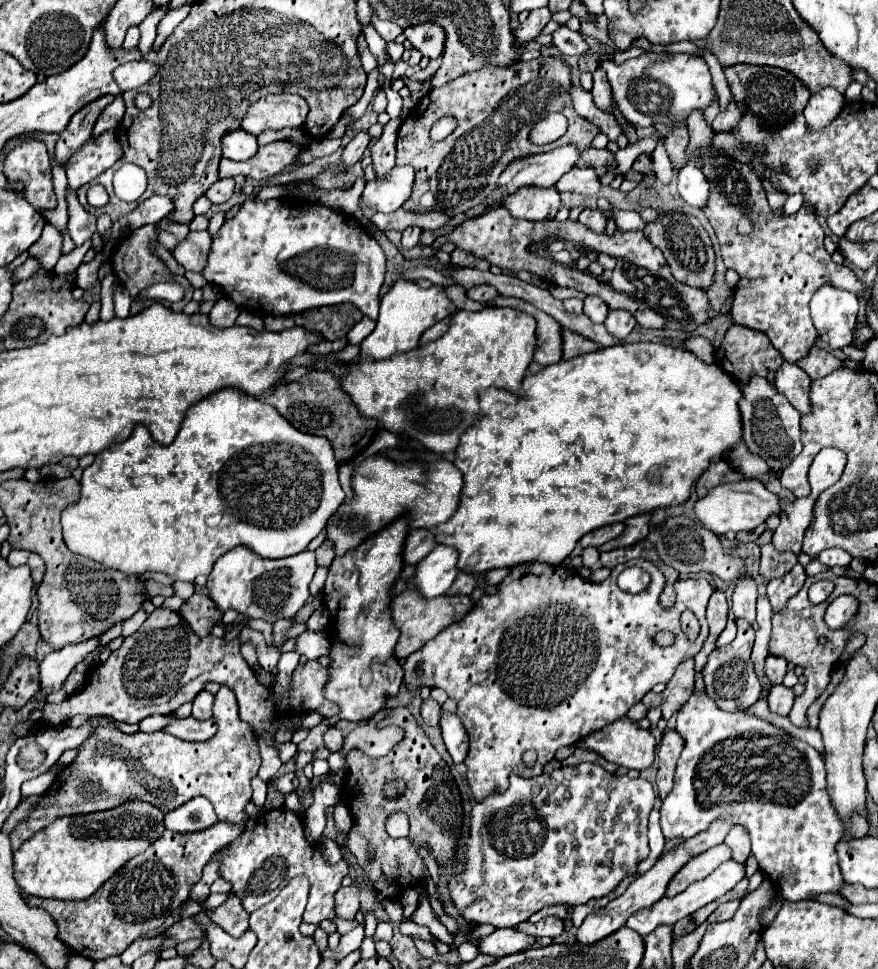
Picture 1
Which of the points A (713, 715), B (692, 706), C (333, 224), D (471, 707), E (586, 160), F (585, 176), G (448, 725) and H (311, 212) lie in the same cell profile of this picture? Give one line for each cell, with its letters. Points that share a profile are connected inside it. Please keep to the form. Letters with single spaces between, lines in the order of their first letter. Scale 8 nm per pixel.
A B
C H
D
E
F
G

